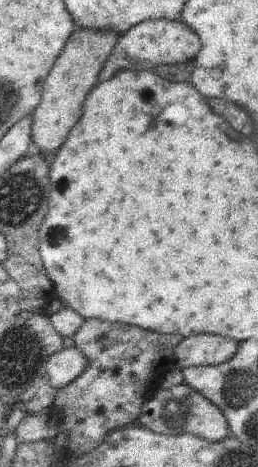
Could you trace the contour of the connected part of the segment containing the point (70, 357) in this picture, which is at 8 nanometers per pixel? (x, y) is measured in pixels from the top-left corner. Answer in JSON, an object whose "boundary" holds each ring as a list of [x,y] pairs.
{"boundary":[[[79,348],[61,349],[47,360],[42,370],[47,381],[55,390],[61,390],[73,382],[87,368],[87,358],[81,354]]]}

